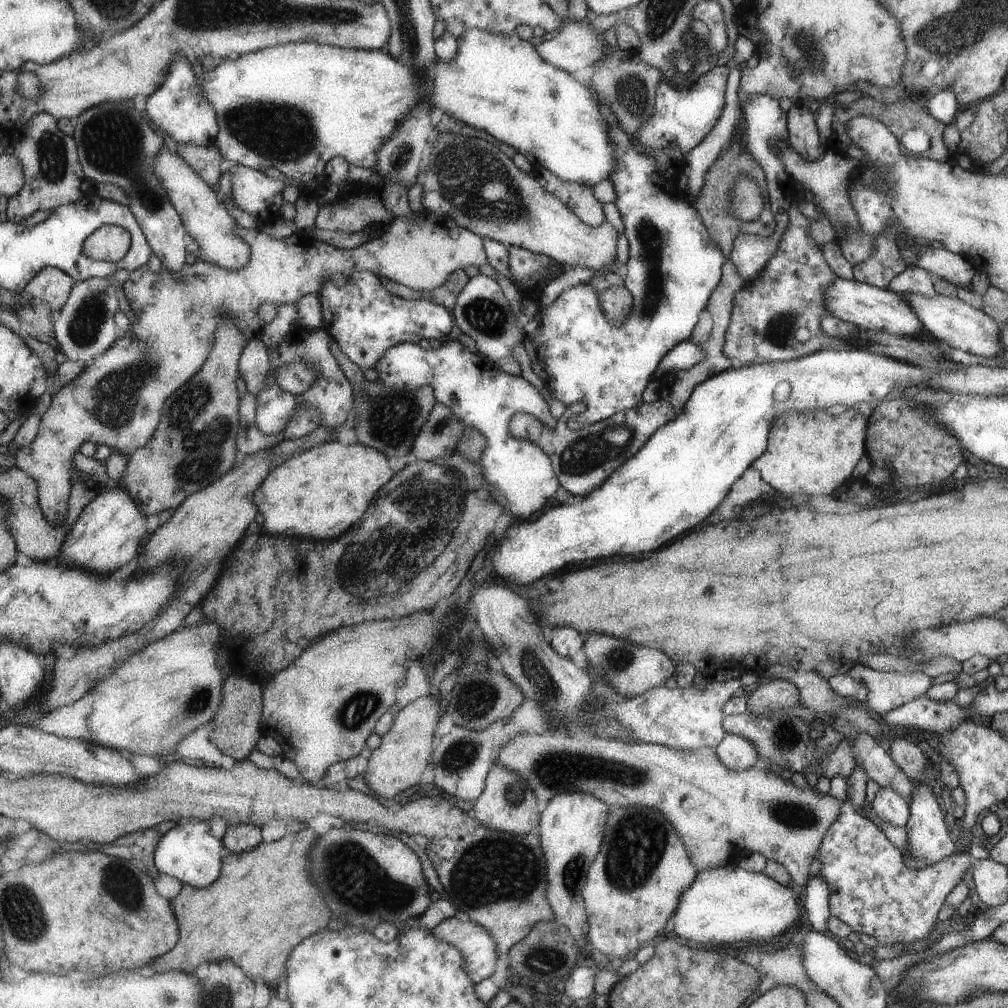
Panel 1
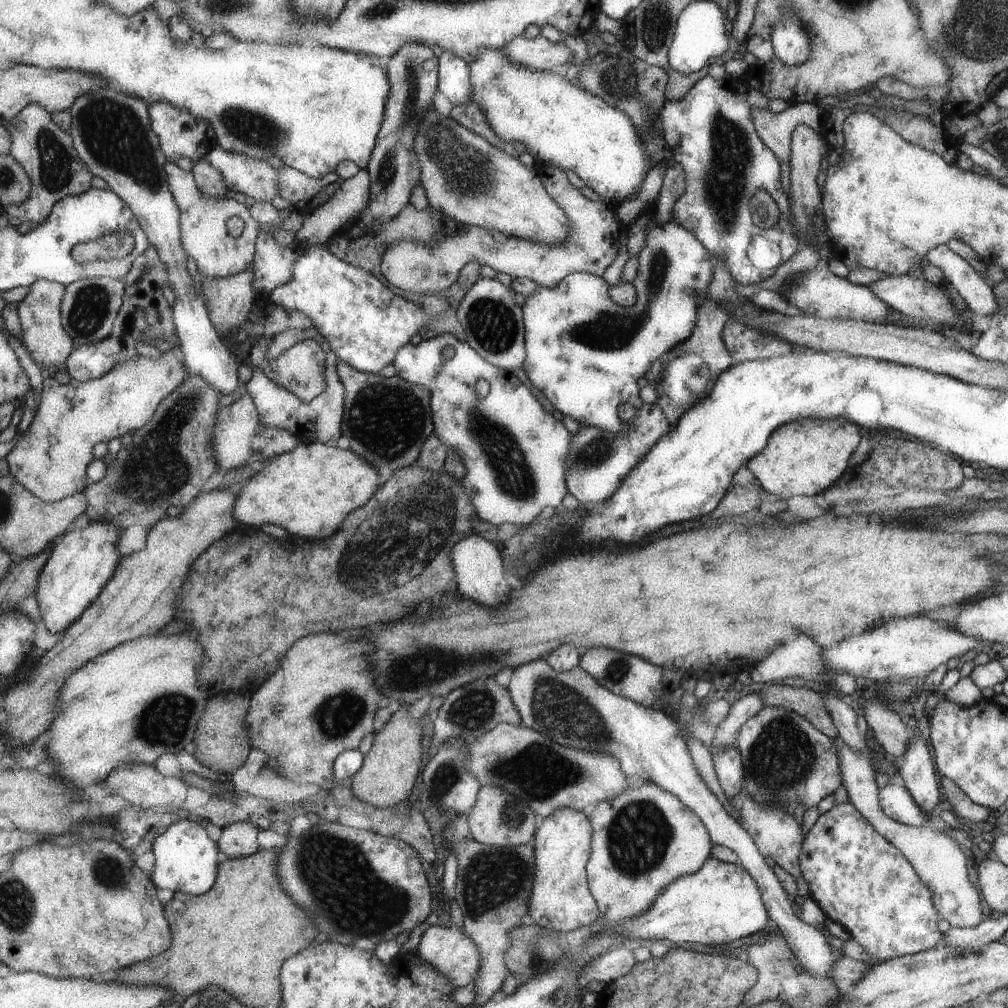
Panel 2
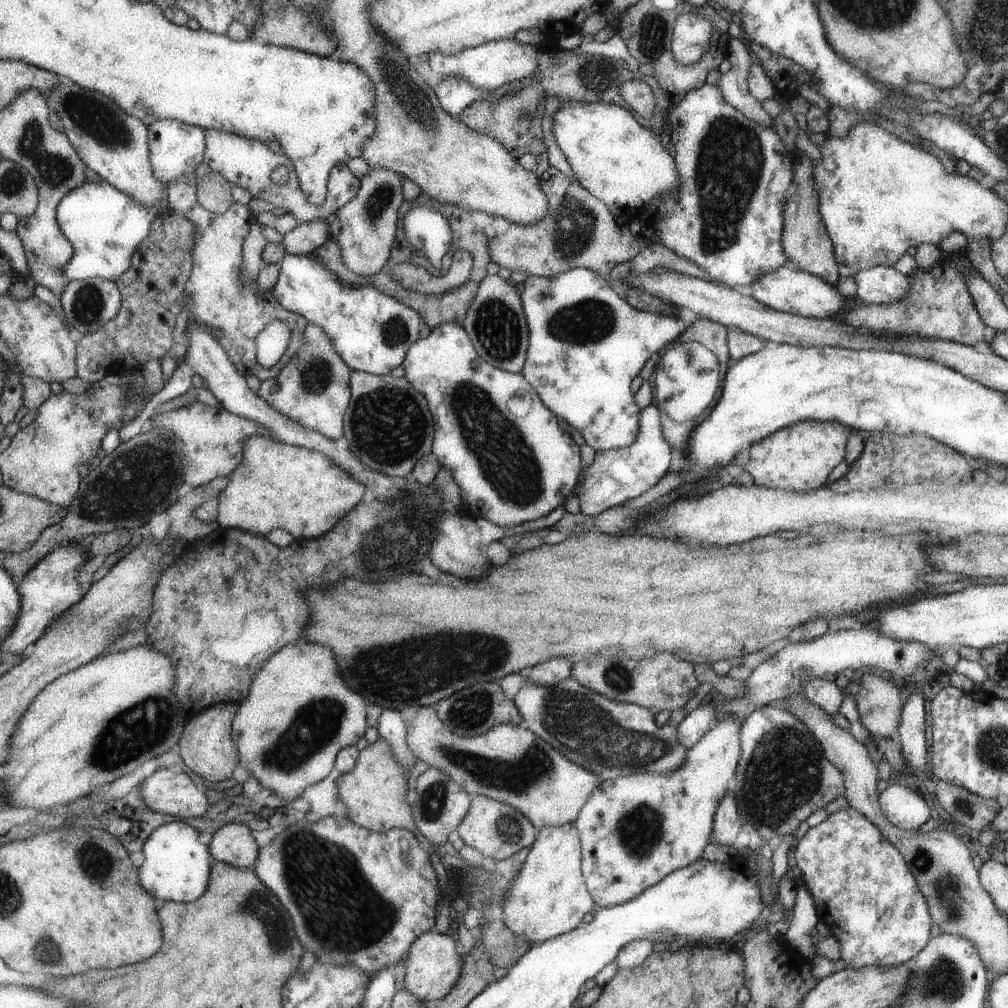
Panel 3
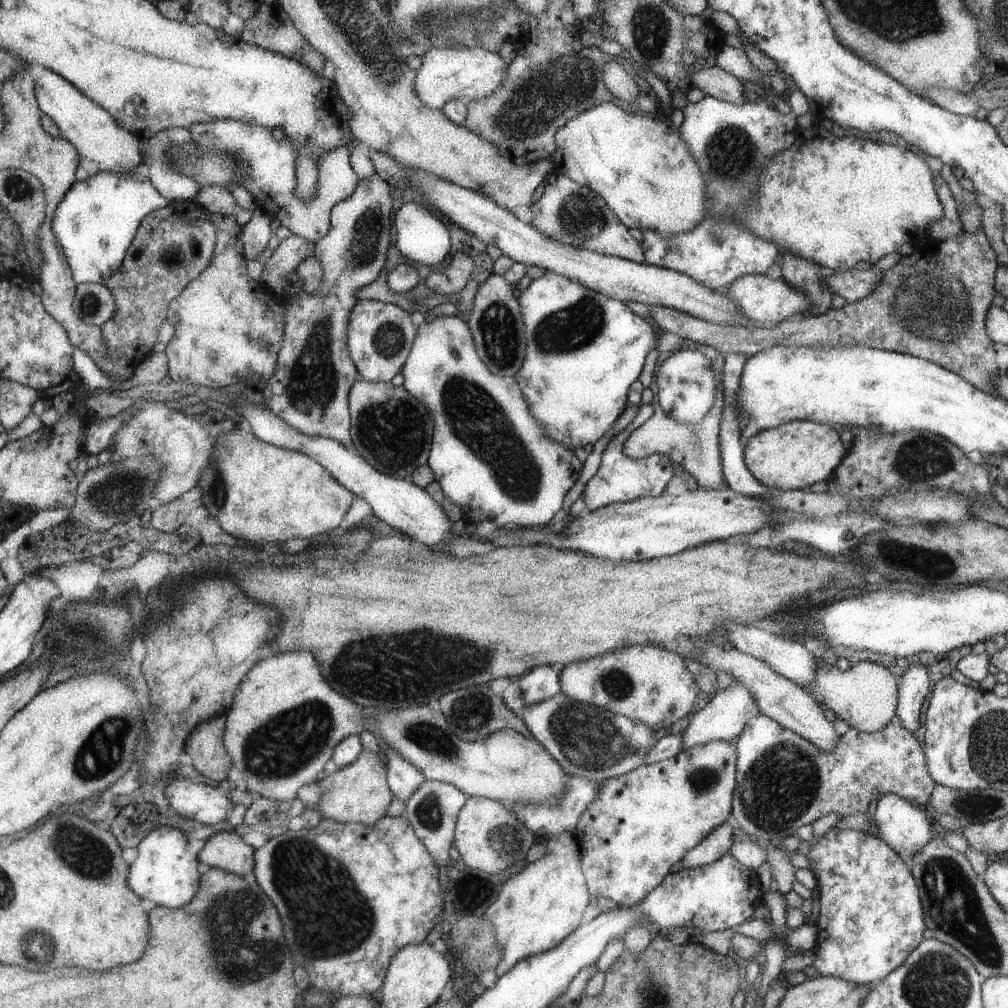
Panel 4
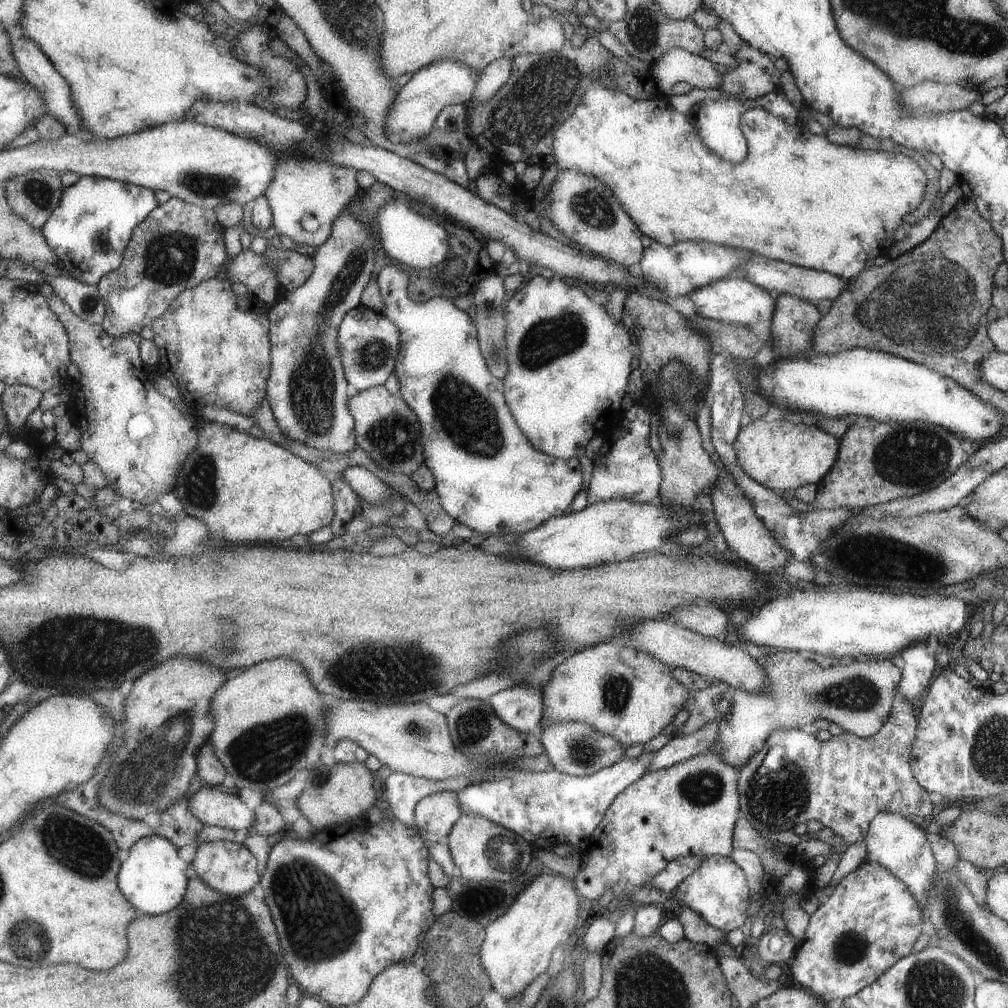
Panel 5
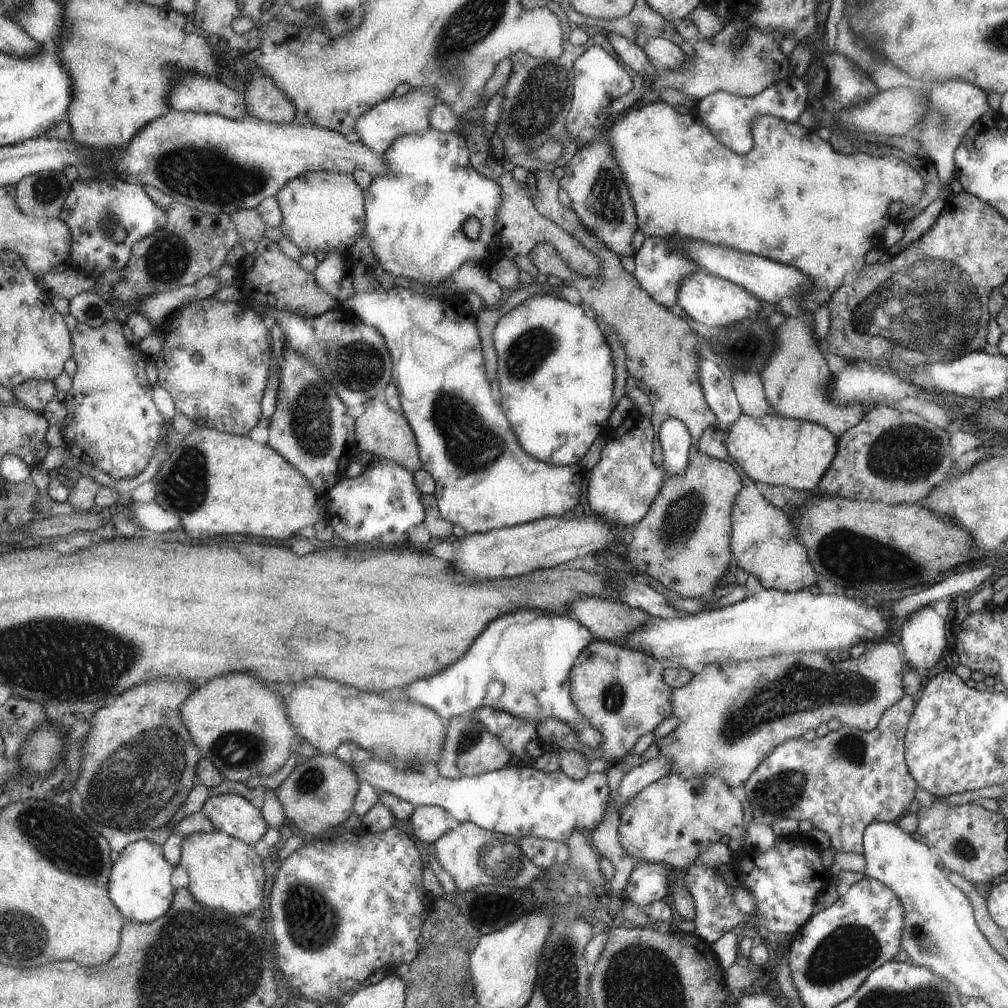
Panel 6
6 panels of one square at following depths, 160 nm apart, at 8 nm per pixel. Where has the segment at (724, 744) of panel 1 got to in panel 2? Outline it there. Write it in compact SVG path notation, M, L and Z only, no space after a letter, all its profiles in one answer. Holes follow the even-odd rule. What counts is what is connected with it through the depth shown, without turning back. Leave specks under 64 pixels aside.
M733 745L724 749L715 747L712 761L720 788L730 802L730 798L742 790L743 767L740 752Z

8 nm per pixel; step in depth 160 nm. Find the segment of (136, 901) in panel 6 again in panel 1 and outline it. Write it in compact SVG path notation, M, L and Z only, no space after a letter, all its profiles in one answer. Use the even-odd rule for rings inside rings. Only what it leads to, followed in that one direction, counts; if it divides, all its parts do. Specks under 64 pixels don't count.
M185 820L175 823L173 830L167 832L159 841L156 848L156 868L163 875L168 874L182 880L185 885L203 888L209 886L220 875L221 850L221 839L217 840L209 834L207 821Z

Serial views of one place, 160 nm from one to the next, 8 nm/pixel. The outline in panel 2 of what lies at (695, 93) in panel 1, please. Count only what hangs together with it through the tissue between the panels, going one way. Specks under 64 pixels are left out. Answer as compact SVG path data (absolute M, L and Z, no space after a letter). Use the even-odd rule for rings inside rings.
M727 74L718 79L705 75L687 91L681 100L672 101L665 98L660 111L641 128L643 135L655 133L656 136L663 138L671 156L671 163L680 164L685 173L686 190L672 206L673 219L677 219L683 228L689 229L712 254L712 260L721 261L724 267L727 267L734 282L740 285L758 285L776 271L775 268L757 268L747 258L747 246L751 244L753 236L775 240L775 244L779 247L780 263L790 258L797 250L798 244L798 238L791 224L790 200L781 187L780 162L761 142L753 126L752 111L761 108L768 110L766 107L768 101L769 98L762 92L747 88L742 81L733 79ZM758 188L766 190L779 209L778 221L768 229L756 227L750 219L748 200Z

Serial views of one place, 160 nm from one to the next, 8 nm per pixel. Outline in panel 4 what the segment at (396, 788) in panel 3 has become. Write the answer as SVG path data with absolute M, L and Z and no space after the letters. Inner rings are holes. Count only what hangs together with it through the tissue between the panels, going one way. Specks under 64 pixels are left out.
M363 749L351 764L333 769L331 774L323 773L317 784L322 788L322 793L315 811L323 819L340 823L359 823L371 827L385 816L393 798L393 792L388 782L385 782L385 764L368 749Z

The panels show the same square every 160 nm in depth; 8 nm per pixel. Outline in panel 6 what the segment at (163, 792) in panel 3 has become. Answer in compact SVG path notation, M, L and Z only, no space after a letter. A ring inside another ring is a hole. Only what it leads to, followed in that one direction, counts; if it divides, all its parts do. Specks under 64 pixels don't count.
M232 793L210 796L201 812L216 830L252 846L268 828L261 810Z

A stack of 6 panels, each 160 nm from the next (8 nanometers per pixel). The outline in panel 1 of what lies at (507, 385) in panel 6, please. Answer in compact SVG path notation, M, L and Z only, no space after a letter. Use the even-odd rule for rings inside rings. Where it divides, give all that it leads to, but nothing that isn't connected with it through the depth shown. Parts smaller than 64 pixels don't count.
M599 102L599 108L604 110L607 120L609 120L606 133L612 144L612 148L614 149L614 159L616 160L616 165L614 166L615 170L608 180L612 183L616 196L613 203L616 206L621 222L623 223L625 238L628 240L628 257L625 262L627 270L625 287L633 297L632 311L628 315L628 318L624 319L624 322L620 323L617 327L612 325L609 320L595 320L595 291L591 289L587 283L579 283L560 292L558 297L550 305L538 309L533 318L529 321L522 321L521 326L523 332L521 343L523 348L527 351L531 368L538 376L538 379L543 382L544 386L551 390L551 396L554 396L557 401L561 402L565 407L568 404L579 401L583 401L586 406L584 412L573 414L571 418L567 419L566 426L572 432L581 430L594 422L609 418L609 416L614 415L616 412L619 412L619 410L634 407L641 402L641 390L645 390L645 384L647 384L649 376L653 374L655 366L659 364L659 360L661 360L663 355L666 352L669 352L669 350L671 350L678 342L685 340L685 338L689 338L689 334L691 334L691 330L693 330L693 326L695 326L695 322L697 322L697 314L699 314L699 310L704 309L703 306L705 306L707 299L710 298L711 291L718 286L719 279L721 278L721 268L723 263L726 262L726 257L723 252L721 252L720 248L715 244L715 240L712 240L712 236L708 230L705 230L704 222L699 220L697 210L693 210L685 200L675 198L675 194L669 194L669 196L667 196L667 192L663 192L663 190L657 188L659 176L657 176L657 172L655 172L656 162L654 161L654 158L650 157L647 153L636 151L630 141L630 136L619 126L618 121L614 118L613 114L611 114L606 107L603 107L601 102ZM667 198L671 198L671 204L659 204L659 202L665 202Z

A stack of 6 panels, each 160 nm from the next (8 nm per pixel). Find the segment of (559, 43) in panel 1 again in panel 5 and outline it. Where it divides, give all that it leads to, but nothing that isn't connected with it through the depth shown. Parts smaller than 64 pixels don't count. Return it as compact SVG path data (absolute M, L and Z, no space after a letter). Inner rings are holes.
M439 58L415 71L400 88L397 98L391 100L391 108L385 114L380 129L383 136L387 140L401 143L424 138L433 129L433 123L444 107L449 104L466 105L474 92L478 76L465 64L451 62L449 58Z

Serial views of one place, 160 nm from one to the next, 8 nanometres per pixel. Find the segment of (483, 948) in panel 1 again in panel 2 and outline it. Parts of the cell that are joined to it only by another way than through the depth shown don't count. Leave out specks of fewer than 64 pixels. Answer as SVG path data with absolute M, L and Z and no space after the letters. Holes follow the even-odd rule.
M429 925L420 933L416 955L424 963L441 973L453 988L470 985L474 982L480 966L480 954L476 944L456 926Z

